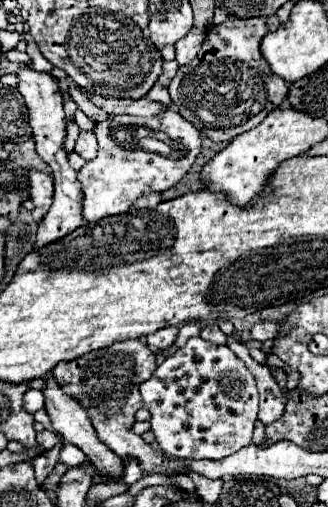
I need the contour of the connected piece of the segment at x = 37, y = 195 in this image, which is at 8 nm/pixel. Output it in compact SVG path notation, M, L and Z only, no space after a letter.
M28 169L28 191L30 191L30 201L34 203L34 211L32 217L34 221L42 221L42 217L46 215L46 211L50 209L52 203L52 193L54 193L54 181L50 175Z

